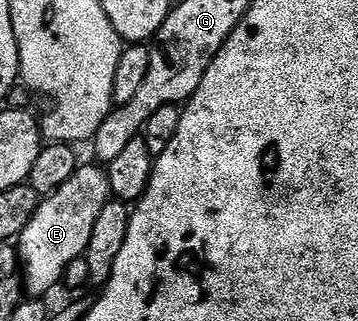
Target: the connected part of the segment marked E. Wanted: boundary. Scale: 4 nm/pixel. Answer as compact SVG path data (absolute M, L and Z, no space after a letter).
M79 164L77 171L49 197L38 202L36 215L28 219L28 227L16 238L16 248L20 262L20 276L25 289L31 298L42 299L54 288L62 285L62 276L72 263L72 259L83 256L92 239L92 227L100 211L112 199L106 169L101 164Z

